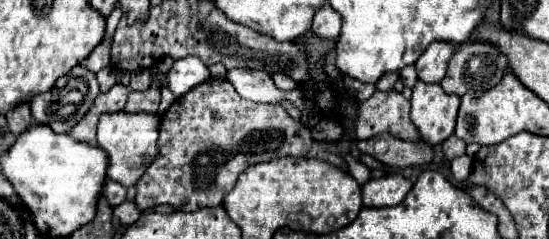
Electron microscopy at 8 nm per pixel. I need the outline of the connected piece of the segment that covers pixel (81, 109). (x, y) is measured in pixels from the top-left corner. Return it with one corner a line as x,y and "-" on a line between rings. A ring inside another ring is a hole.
78,65
68,75
62,75
50,91
40,93
32,99
32,103
30,103
32,117
36,123
48,125
56,133
68,133
74,127
74,123
78,123
78,119
82,119
82,115
86,115
86,111
90,109
90,103
94,103
98,91
100,89
98,89
96,75
92,71
88,71
84,65

